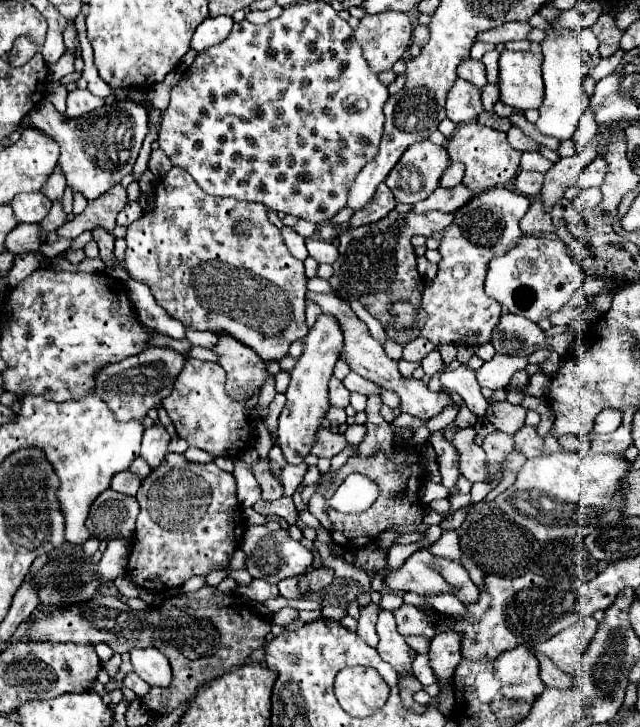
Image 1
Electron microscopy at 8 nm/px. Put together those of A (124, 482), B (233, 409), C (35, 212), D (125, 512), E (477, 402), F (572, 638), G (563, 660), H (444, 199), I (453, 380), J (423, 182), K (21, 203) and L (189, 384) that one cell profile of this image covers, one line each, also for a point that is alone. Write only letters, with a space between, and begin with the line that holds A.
A
B L
C K
D
E I
F G
H
J

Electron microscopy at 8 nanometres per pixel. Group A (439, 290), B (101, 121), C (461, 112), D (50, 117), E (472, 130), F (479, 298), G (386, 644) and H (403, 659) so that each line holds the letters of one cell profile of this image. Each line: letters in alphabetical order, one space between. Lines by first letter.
A F
B D
C
E
G H

